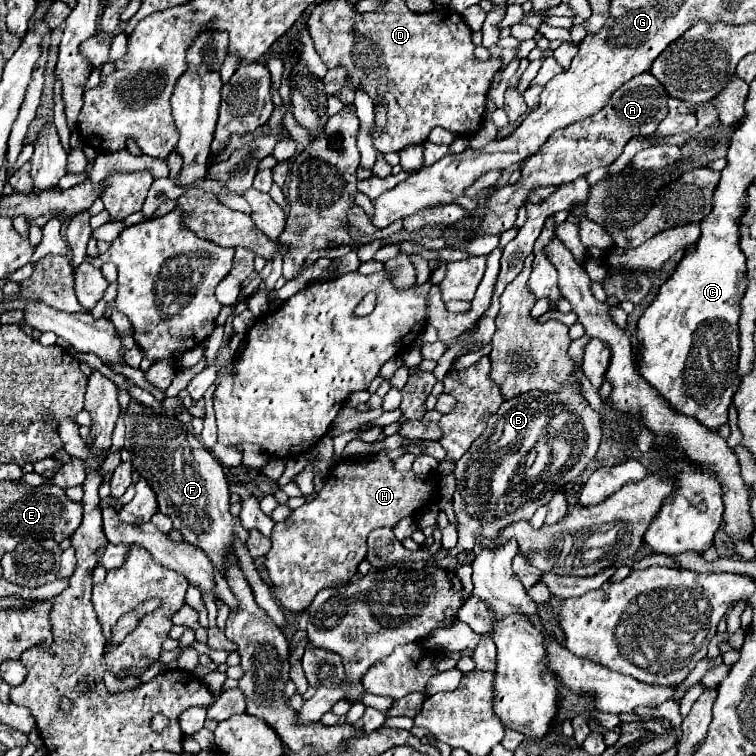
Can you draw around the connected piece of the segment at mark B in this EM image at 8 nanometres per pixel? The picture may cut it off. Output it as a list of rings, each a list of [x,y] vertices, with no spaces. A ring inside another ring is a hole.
[[[563,388],[559,394],[527,392],[527,396],[505,400],[453,470],[457,478],[453,510],[459,534],[455,552],[469,548],[467,542],[473,540],[473,532],[495,536],[503,524],[531,520],[535,510],[545,506],[555,490],[561,490],[585,470],[599,442],[601,414],[595,412],[579,392],[571,392],[571,388]],[[537,444],[553,444],[553,462],[545,464],[543,470],[533,468],[539,456]]]

